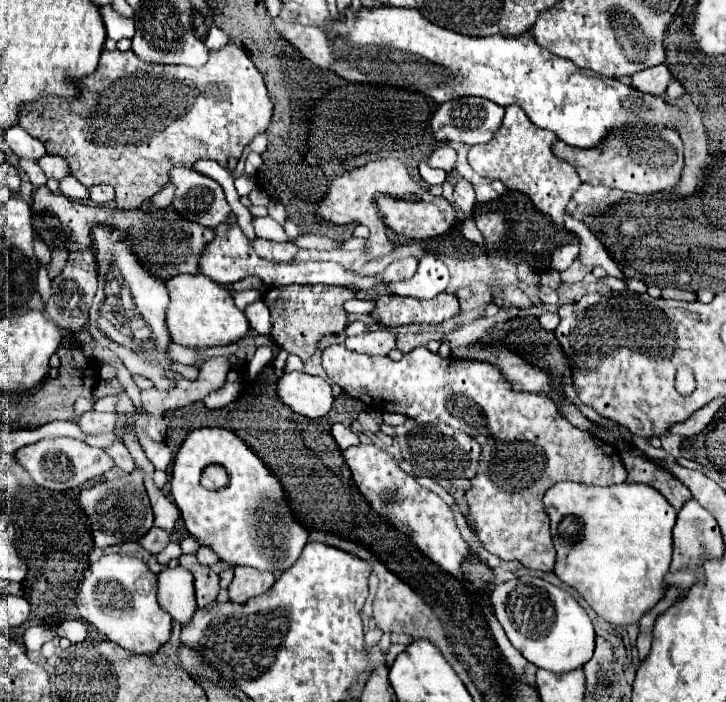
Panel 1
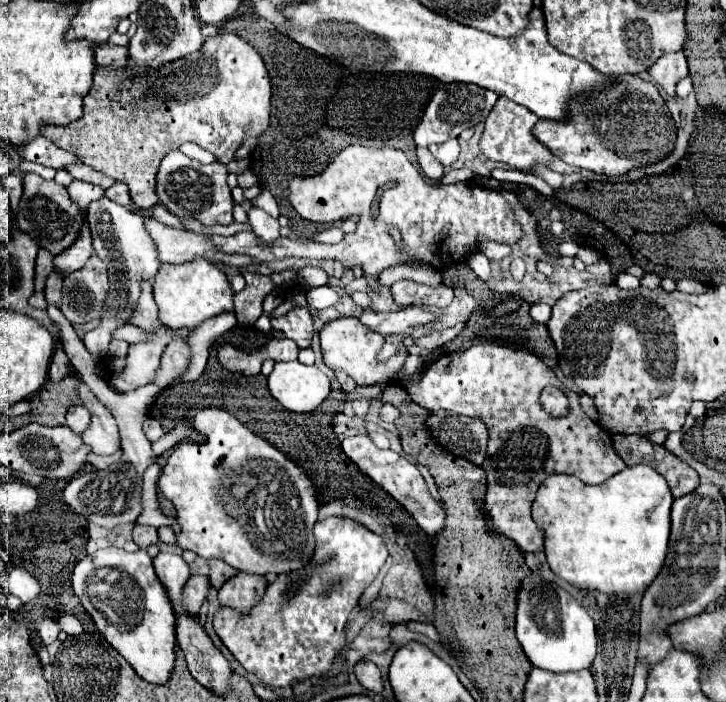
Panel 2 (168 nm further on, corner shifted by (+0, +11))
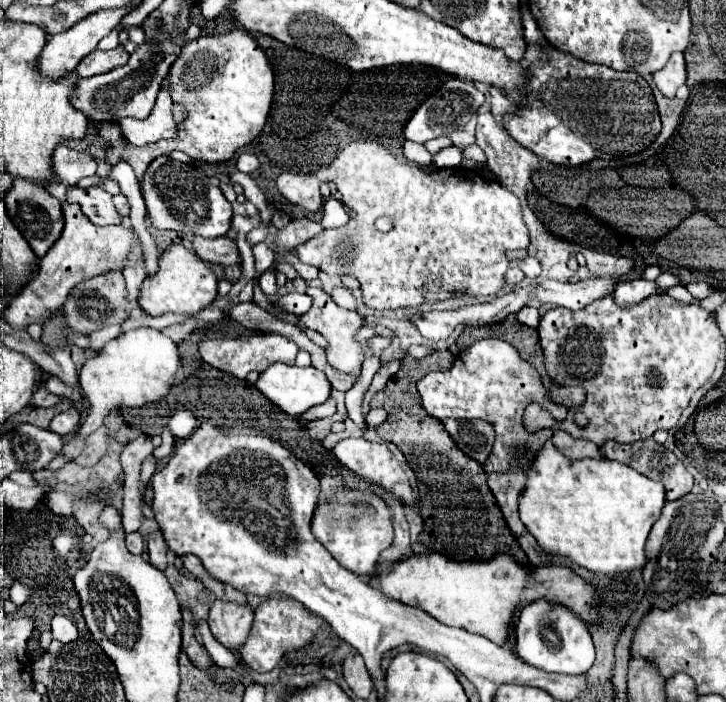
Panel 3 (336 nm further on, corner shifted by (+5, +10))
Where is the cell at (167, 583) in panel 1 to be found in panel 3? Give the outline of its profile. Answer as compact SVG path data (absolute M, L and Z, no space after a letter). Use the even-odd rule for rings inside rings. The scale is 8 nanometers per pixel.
M154 531L148 535L148 553L150 553L150 563L154 567L158 567L160 571L166 569L166 553L168 553L168 545L162 537L162 531Z

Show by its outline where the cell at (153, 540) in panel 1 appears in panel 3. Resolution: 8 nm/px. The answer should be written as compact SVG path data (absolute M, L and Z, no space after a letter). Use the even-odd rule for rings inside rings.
M128 533L126 535L126 547L132 555L142 555L144 551L144 541L142 541L142 535L140 533Z

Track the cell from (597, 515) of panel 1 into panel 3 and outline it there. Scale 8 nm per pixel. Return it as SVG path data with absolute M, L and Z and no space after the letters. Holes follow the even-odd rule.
M546 445L538 451L532 467L528 469L528 481L518 501L522 523L536 537L544 551L548 551L550 555L570 557L580 567L586 567L592 573L606 575L644 567L644 545L648 533L654 521L658 521L666 503L664 485L640 475L632 467L610 459L570 461L552 445Z

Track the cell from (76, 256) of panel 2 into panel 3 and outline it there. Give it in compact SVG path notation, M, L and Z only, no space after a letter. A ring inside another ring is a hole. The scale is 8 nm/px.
M62 203L64 211L64 231L60 239L50 247L46 257L40 259L40 269L34 275L34 281L30 281L8 305L4 311L4 319L10 323L12 329L26 329L32 323L44 325L50 317L54 317L62 303L66 301L70 289L84 281L86 277L96 277L114 269L124 269L126 255L130 253L130 243L134 239L132 229L122 225L110 225L110 227L98 227L90 223L90 219L80 211L78 205Z

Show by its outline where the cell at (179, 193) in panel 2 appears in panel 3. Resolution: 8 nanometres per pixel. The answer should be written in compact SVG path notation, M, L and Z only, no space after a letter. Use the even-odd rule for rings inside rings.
M162 155L148 165L140 185L152 227L200 237L222 237L228 233L232 223L232 205L226 201L222 191L210 185L208 177L196 167Z

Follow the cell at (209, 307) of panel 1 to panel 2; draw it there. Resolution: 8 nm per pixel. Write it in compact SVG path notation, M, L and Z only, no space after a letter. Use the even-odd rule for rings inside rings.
M195 258L181 266L161 264L153 284L153 296L159 308L159 320L171 330L195 330L201 322L235 310L227 276L205 258Z

